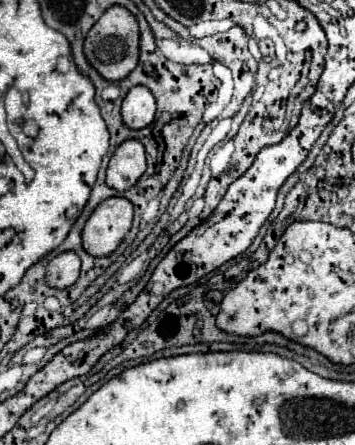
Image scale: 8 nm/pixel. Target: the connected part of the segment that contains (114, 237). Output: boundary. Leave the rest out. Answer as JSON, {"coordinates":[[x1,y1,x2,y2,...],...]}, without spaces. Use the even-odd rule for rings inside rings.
{"coordinates":[[108,198,92,212,84,230,82,244,90,256,112,254,132,228,134,206,126,198]]}

